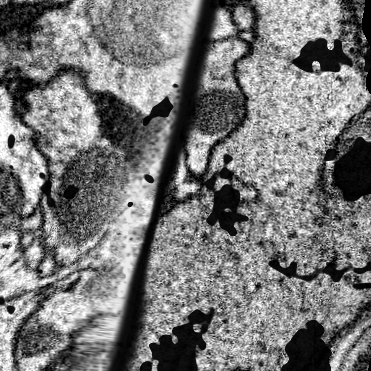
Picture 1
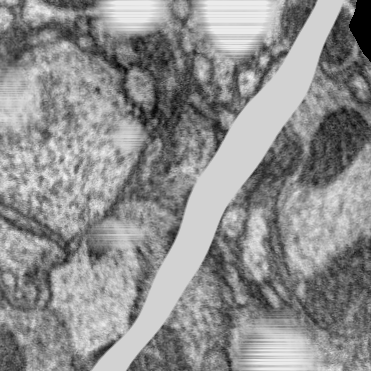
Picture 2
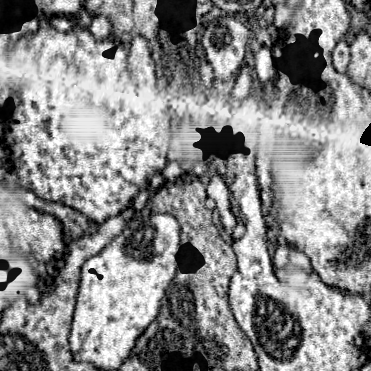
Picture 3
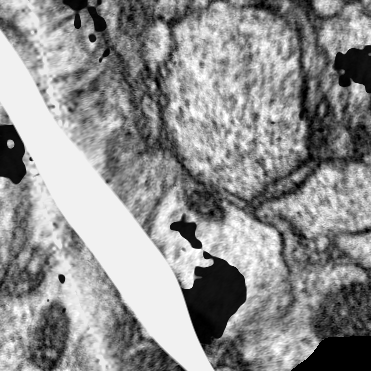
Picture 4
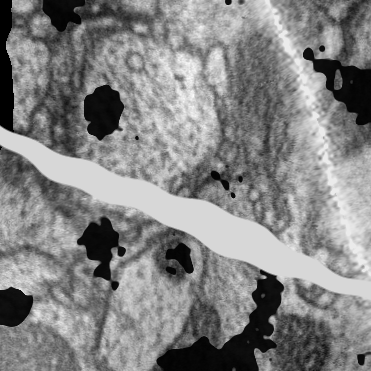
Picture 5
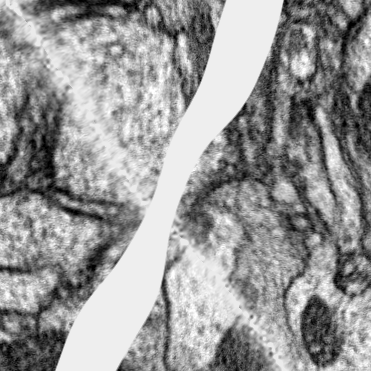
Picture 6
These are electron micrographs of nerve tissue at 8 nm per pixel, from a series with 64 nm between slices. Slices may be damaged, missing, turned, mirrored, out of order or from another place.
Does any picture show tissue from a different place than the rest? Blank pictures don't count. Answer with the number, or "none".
1

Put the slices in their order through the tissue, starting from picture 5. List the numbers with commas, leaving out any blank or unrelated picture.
5, 3, 6, 4, 2

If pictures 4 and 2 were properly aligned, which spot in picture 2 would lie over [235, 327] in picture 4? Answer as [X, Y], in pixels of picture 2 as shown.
[75, 356]

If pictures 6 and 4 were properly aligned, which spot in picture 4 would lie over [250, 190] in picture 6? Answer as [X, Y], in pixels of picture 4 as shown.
[155, 162]

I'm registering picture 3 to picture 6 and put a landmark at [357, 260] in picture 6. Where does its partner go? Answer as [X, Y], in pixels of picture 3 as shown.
[285, 251]

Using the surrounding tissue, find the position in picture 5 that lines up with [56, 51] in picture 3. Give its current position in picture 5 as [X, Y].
[132, 49]

